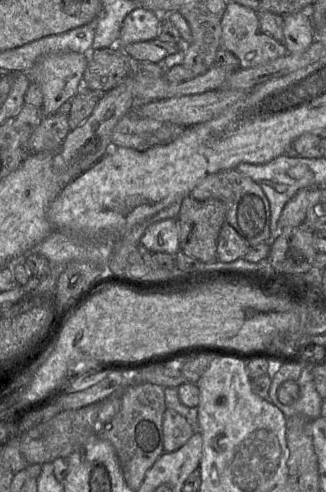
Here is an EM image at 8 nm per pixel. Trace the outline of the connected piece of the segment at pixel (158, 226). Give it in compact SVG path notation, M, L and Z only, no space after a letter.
M166 219L149 225L139 244L150 253L167 253L176 256L180 251L178 220Z

